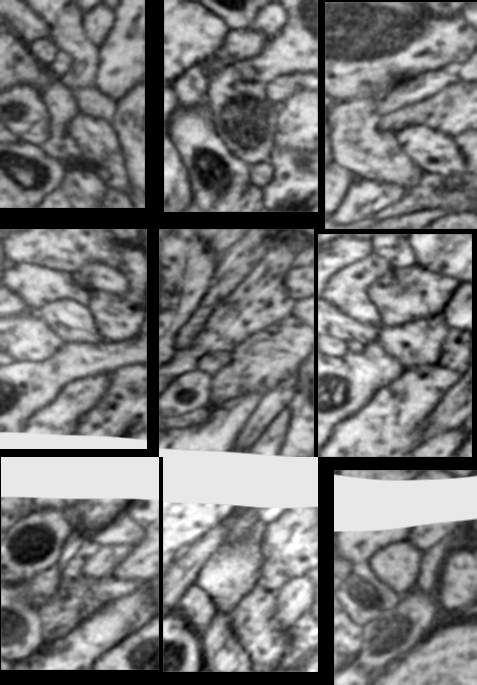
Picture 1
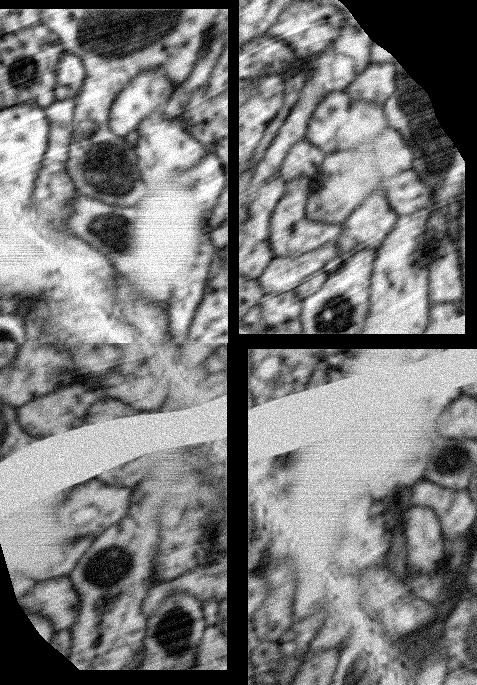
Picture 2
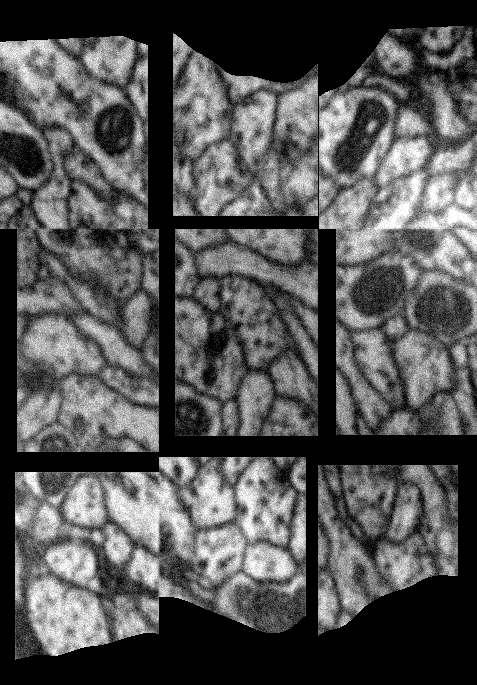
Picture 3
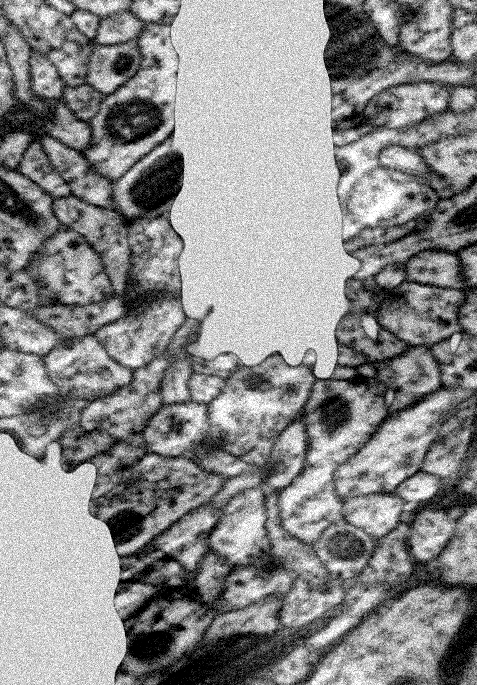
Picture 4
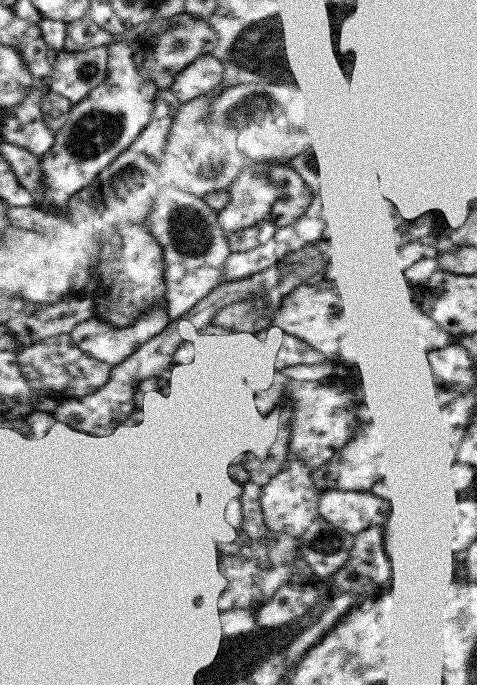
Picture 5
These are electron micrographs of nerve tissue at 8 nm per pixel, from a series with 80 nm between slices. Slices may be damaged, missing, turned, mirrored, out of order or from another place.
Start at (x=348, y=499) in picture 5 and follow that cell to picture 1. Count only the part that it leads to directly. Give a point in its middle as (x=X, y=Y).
(x=397, y=566)

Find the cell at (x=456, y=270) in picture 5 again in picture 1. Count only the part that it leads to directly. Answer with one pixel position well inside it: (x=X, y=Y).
(x=448, y=245)

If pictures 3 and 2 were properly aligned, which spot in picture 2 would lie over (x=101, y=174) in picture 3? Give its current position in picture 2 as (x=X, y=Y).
(x=152, y=557)

